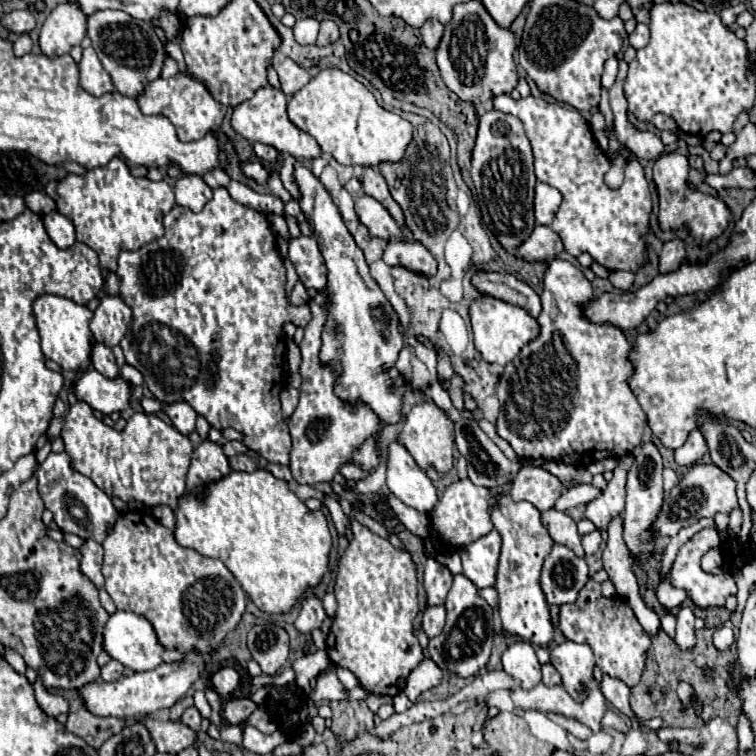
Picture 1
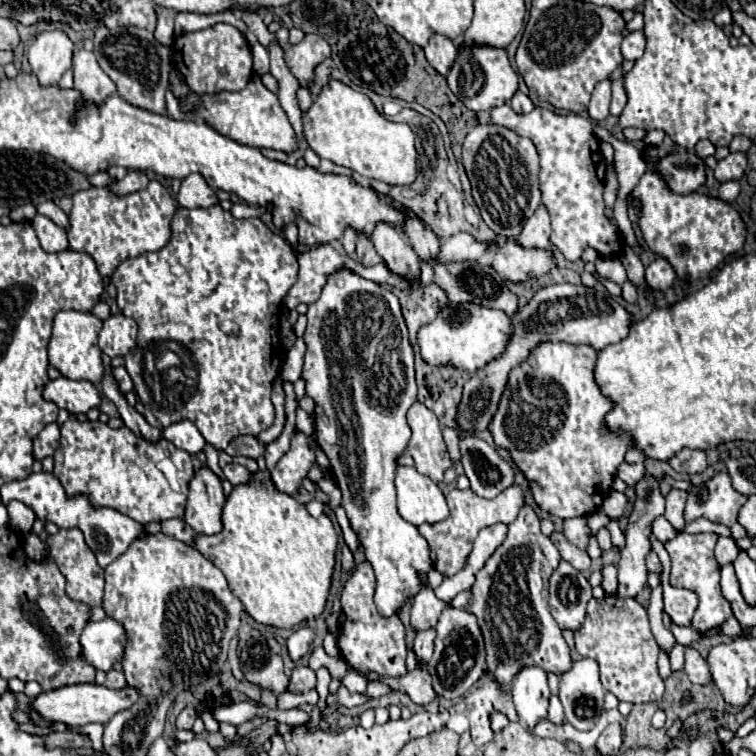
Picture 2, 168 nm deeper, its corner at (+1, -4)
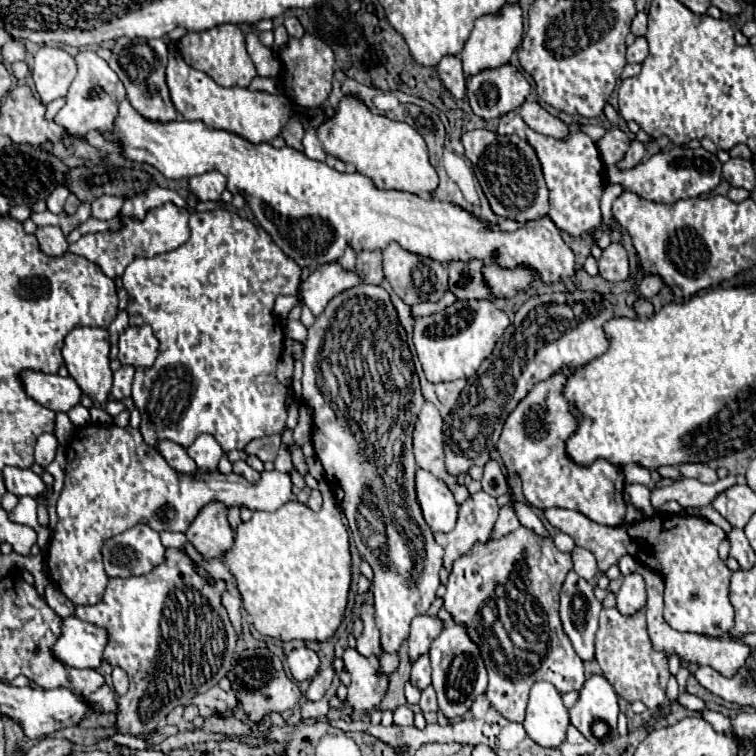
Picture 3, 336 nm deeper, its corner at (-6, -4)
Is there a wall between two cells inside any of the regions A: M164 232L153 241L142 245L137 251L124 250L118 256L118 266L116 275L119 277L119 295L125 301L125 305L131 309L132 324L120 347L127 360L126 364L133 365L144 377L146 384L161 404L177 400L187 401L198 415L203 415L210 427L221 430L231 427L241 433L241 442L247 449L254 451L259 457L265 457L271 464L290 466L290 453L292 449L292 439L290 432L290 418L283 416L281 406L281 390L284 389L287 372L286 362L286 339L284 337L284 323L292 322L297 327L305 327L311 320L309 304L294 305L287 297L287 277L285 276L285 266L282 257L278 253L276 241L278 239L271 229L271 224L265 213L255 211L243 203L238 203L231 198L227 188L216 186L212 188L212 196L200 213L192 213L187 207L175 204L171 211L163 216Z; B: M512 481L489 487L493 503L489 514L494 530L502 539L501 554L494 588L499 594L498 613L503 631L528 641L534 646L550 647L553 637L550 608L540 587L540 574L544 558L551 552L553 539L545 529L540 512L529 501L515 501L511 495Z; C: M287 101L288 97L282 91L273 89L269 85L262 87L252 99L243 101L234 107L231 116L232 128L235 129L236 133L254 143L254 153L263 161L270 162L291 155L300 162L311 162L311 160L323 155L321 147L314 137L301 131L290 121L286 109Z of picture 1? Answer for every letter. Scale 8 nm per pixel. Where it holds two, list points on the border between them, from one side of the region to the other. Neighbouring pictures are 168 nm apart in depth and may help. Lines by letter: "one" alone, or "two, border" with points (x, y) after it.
A: one
B: one
C: two, border (253, 142), (258, 141), (270, 144), (283, 156)

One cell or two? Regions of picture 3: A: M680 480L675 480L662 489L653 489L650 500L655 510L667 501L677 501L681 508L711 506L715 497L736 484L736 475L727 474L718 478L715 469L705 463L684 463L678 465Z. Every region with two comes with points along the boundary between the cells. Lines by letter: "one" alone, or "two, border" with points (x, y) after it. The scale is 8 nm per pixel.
A: two, border (682, 478), (696, 478), (705, 483), (718, 480)

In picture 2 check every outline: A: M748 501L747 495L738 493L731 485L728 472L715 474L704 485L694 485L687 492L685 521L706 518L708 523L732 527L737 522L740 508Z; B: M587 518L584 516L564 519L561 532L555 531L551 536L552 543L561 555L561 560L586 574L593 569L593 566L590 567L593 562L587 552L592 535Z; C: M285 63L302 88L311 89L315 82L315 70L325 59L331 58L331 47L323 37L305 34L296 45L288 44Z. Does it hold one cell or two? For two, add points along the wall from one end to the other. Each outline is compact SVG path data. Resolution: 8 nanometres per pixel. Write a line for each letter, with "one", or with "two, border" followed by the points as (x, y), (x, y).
A: one
B: two, border (561, 531), (562, 535), (571, 544), (575, 544), (586, 552)
C: one

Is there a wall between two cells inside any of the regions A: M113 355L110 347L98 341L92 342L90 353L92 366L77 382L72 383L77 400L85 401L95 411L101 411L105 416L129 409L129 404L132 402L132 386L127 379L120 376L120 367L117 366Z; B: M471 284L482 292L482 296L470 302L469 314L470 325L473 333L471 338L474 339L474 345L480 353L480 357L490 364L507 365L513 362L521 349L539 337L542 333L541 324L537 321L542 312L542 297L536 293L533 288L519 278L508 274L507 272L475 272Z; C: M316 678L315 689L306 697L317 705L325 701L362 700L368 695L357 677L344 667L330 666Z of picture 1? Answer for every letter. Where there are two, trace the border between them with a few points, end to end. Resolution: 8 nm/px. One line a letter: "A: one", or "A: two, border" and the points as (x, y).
A: two, border (91, 367), (108, 377), (119, 376)
B: two, border (483, 295), (486, 293), (515, 304), (523, 305), (535, 318)
C: two, border (336, 666), (336, 675), (346, 691), (350, 691), (360, 684)

